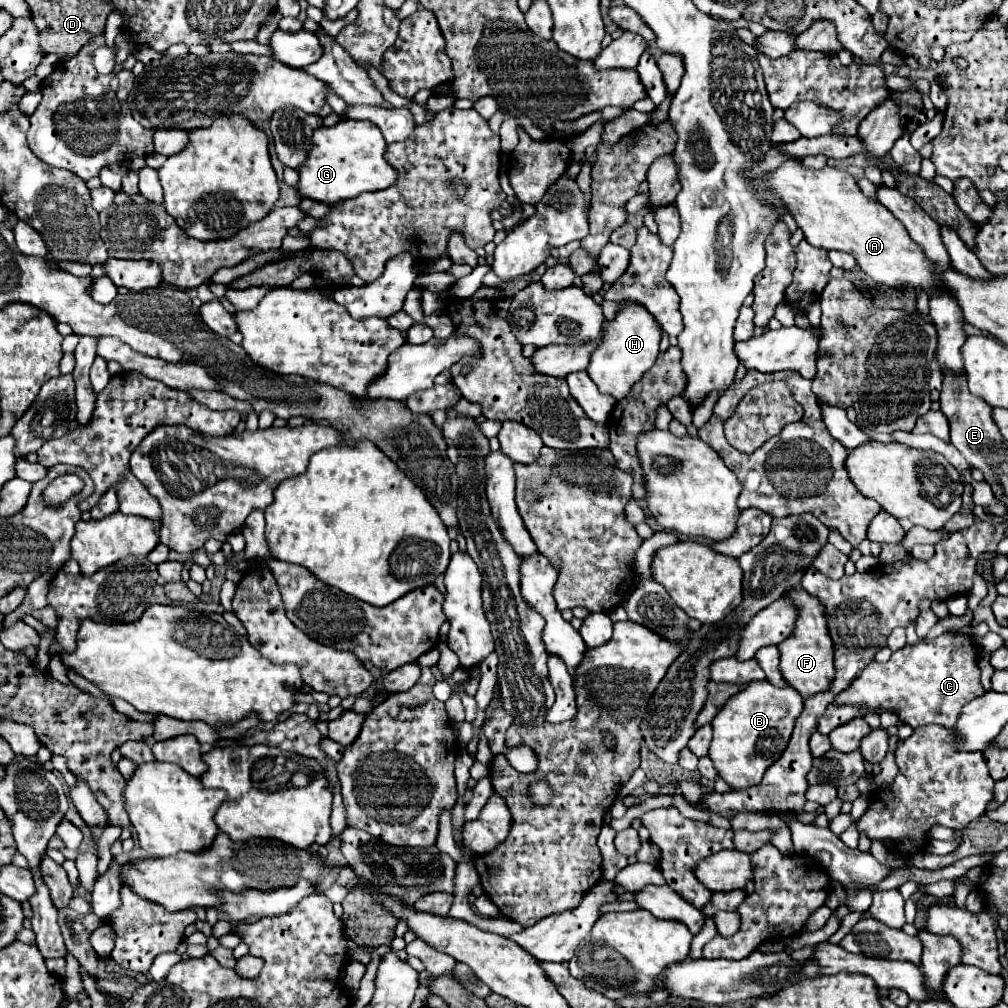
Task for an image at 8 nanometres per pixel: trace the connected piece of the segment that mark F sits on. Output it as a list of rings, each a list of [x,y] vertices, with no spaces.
[[[790,589],[786,597],[798,609],[798,619],[790,637],[778,645],[780,671],[790,687],[794,687],[802,697],[810,697],[828,689],[834,679],[834,643],[828,633],[824,605],[816,597],[810,597],[810,593],[806,593],[804,589]]]

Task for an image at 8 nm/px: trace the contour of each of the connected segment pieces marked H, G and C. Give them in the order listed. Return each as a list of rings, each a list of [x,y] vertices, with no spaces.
[[[630,303],[622,307],[614,319],[606,321],[602,337],[598,341],[596,351],[590,357],[588,375],[596,383],[602,393],[612,395],[616,401],[622,401],[632,385],[642,379],[646,369],[650,369],[658,357],[658,345],[662,339],[662,331],[654,315],[646,311],[640,303]]]
[[[342,119],[342,121],[338,121],[332,127],[324,127],[322,125],[318,131],[314,131],[310,153],[308,153],[306,161],[298,169],[300,179],[298,179],[296,191],[298,191],[300,197],[314,199],[314,201],[322,201],[322,203],[330,203],[330,205],[334,201],[342,201],[342,199],[348,199],[348,197],[356,197],[356,195],[366,193],[366,191],[382,191],[382,189],[390,187],[396,181],[396,173],[386,163],[384,151],[386,151],[386,141],[384,141],[378,125],[374,125],[372,121]]]
[[[942,633],[936,639],[920,639],[916,645],[906,645],[894,651],[890,661],[872,661],[864,671],[828,705],[818,721],[818,731],[828,735],[838,725],[846,725],[854,717],[864,717],[866,713],[896,713],[900,721],[920,727],[928,723],[938,723],[952,729],[962,705],[966,701],[978,699],[984,693],[980,683],[978,667],[980,649],[972,635],[964,633]]]

